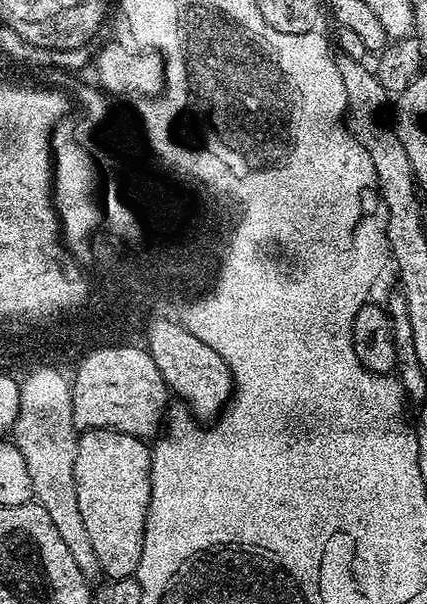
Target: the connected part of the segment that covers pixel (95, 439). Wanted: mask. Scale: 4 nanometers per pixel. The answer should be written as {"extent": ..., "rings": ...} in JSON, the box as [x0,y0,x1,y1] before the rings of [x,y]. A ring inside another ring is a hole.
{"extent":[76,428,151,581],"rings":[[[92,428],[83,431],[78,437],[76,499],[80,502],[80,518],[84,518],[84,527],[88,529],[92,550],[96,550],[101,575],[110,576],[111,581],[134,576],[140,566],[146,515],[150,505],[150,454],[151,449],[145,439],[138,439],[111,428]]]}

